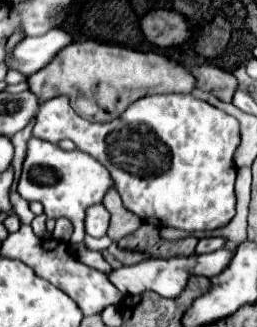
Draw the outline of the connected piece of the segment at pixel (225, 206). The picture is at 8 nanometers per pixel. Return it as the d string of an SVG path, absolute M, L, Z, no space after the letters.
M149 95L127 107L127 111L111 123L91 123L79 117L67 97L55 97L39 107L33 135L51 143L71 139L77 149L89 153L107 167L113 183L123 199L125 209L141 221L157 227L177 227L183 231L211 231L227 225L235 215L235 163L233 153L239 145L239 121L221 109L195 99L193 95Z

